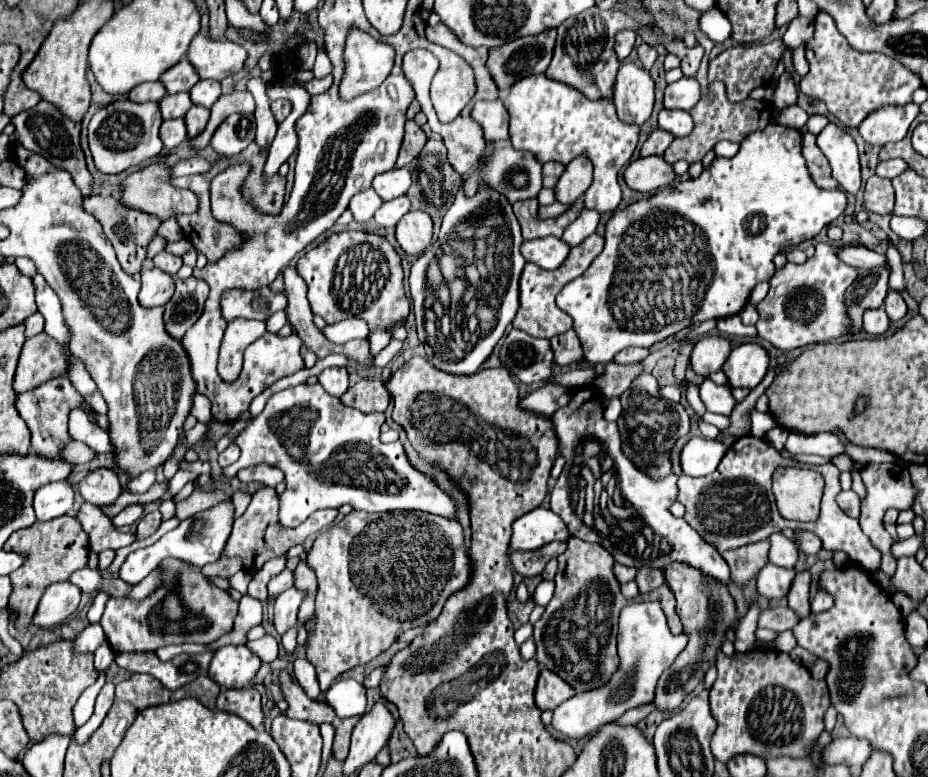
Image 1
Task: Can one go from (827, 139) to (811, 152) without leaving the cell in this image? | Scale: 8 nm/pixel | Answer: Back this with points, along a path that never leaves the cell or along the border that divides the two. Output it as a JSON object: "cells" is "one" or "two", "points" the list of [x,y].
{"cells":"two","points":[[817,135],[816,144],[822,151],[822,154],[828,159],[832,176],[838,181],[839,189]]}

